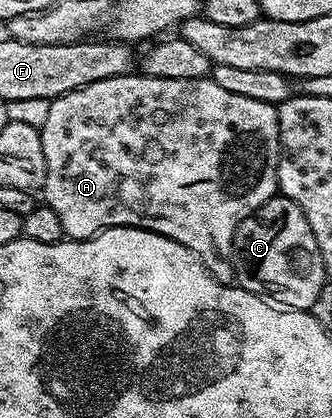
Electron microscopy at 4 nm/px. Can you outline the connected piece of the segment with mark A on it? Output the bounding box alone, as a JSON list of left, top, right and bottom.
[39,72,280,283]

